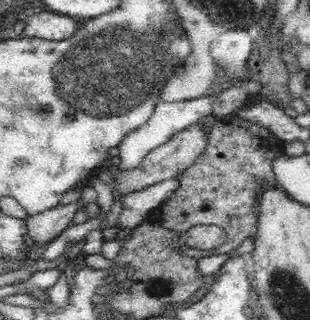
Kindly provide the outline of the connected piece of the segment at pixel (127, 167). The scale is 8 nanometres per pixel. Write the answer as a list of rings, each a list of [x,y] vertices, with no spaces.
[[[210,92],[205,96],[197,97],[188,101],[157,103],[149,120],[122,138],[122,142],[118,146],[121,151],[119,152],[121,160],[117,165],[118,172],[131,171],[135,167],[138,167],[141,164],[141,161],[145,160],[145,156],[147,156],[151,150],[155,150],[155,148],[167,144],[167,142],[169,142],[168,140],[175,133],[185,130],[188,126],[195,124],[197,120],[203,118],[203,116],[211,114],[211,97],[214,95],[214,93]]]

